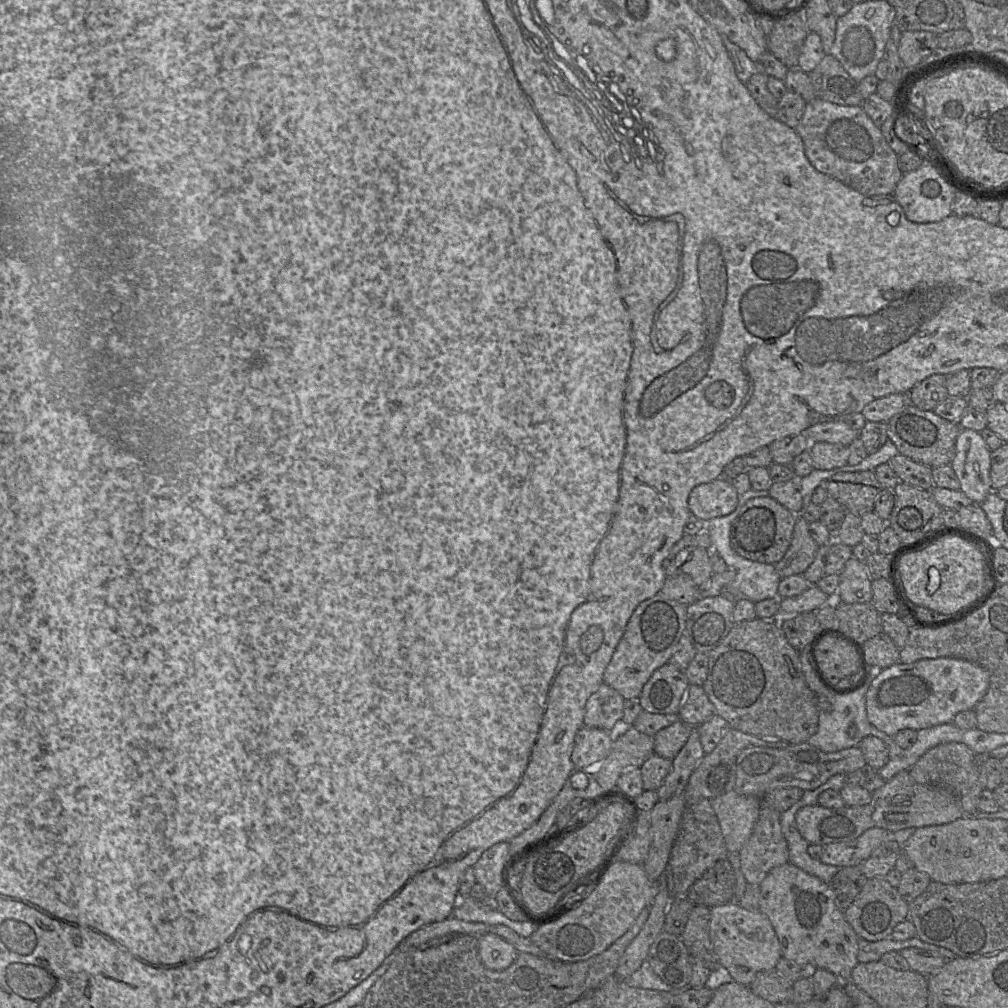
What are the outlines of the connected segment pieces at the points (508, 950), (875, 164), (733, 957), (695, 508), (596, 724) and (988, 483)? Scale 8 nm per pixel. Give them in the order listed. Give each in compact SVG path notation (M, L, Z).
M485 934L479 938L478 954L481 963L487 969L503 971L515 962L519 953L500 936Z
M815 98L806 104L795 131L802 139L808 161L817 171L863 195L892 194L903 175L898 166L898 155L862 105L843 106Z
M737 902L710 909L709 938L720 966L731 975L733 982L749 986L759 972L775 970L781 955L781 946L769 918L762 912L750 912Z
M720 477L694 487L689 494L688 506L695 516L708 521L732 513L738 506L738 497L732 481Z
M603 682L586 702L584 727L617 733L622 727L624 703L623 696Z
M964 428L950 463L960 482L960 490L976 504L981 504L992 489L991 450L979 431Z

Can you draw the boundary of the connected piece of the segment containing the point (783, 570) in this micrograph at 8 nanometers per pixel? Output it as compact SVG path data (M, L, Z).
M798 515L791 544L784 557L774 564L777 574L781 578L796 574L803 575L813 562L818 547L810 535L809 522Z

